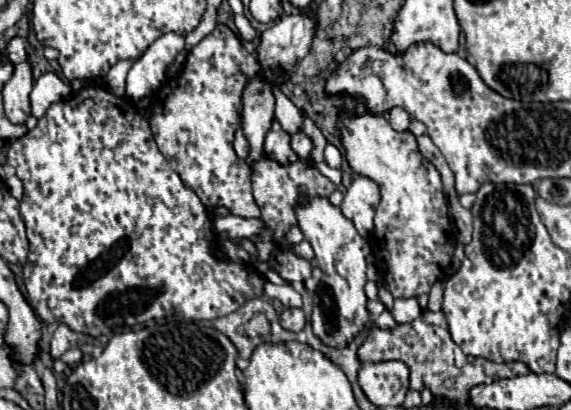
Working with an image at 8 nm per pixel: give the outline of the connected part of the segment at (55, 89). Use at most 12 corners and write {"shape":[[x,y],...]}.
{"shape":[[52,72],[34,82],[32,116],[42,118],[54,102],[70,96],[68,82]]}

